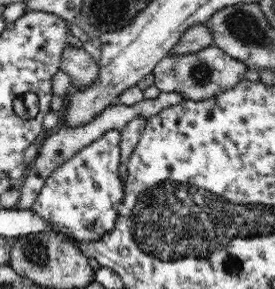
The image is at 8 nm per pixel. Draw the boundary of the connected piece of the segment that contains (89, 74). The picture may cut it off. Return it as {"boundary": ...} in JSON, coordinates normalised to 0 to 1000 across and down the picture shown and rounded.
{"boundary":[[[244,163],[229,173],[218,242],[240,249],[258,266],[258,284],[284,311],[302,311],[360,270],[360,218],[309,180],[305,170],[258,170]]]}

